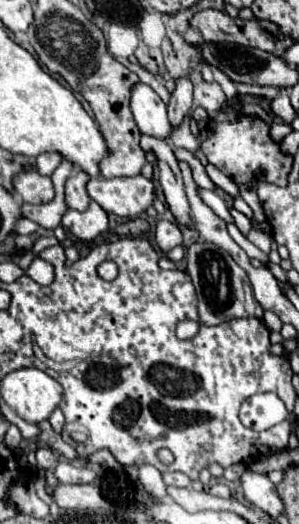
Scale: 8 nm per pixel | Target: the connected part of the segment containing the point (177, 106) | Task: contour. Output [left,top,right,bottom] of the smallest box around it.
[168,77,192,127]

